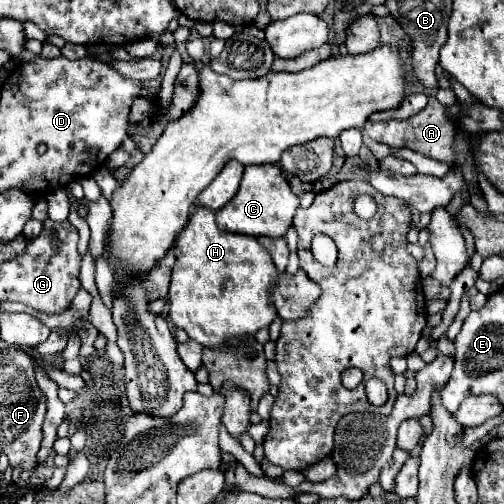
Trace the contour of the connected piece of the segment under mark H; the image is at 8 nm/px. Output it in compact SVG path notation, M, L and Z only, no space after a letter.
M194 206L188 226L176 238L172 282L168 292L170 320L202 346L216 348L230 336L256 334L276 318L270 290L278 278L266 248L246 234L230 234L218 228L216 212Z

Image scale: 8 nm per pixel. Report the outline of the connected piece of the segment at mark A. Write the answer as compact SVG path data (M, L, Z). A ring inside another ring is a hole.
M430 96L428 98L428 106L416 114L414 118L408 120L386 120L386 122L372 122L368 120L368 124L364 124L364 132L368 134L368 138L388 144L392 148L410 148L418 154L424 154L428 158L440 160L440 162L448 162L452 164L454 160L454 152L452 152L452 144L454 144L454 134L456 134L456 124L450 122L444 116L444 106Z

